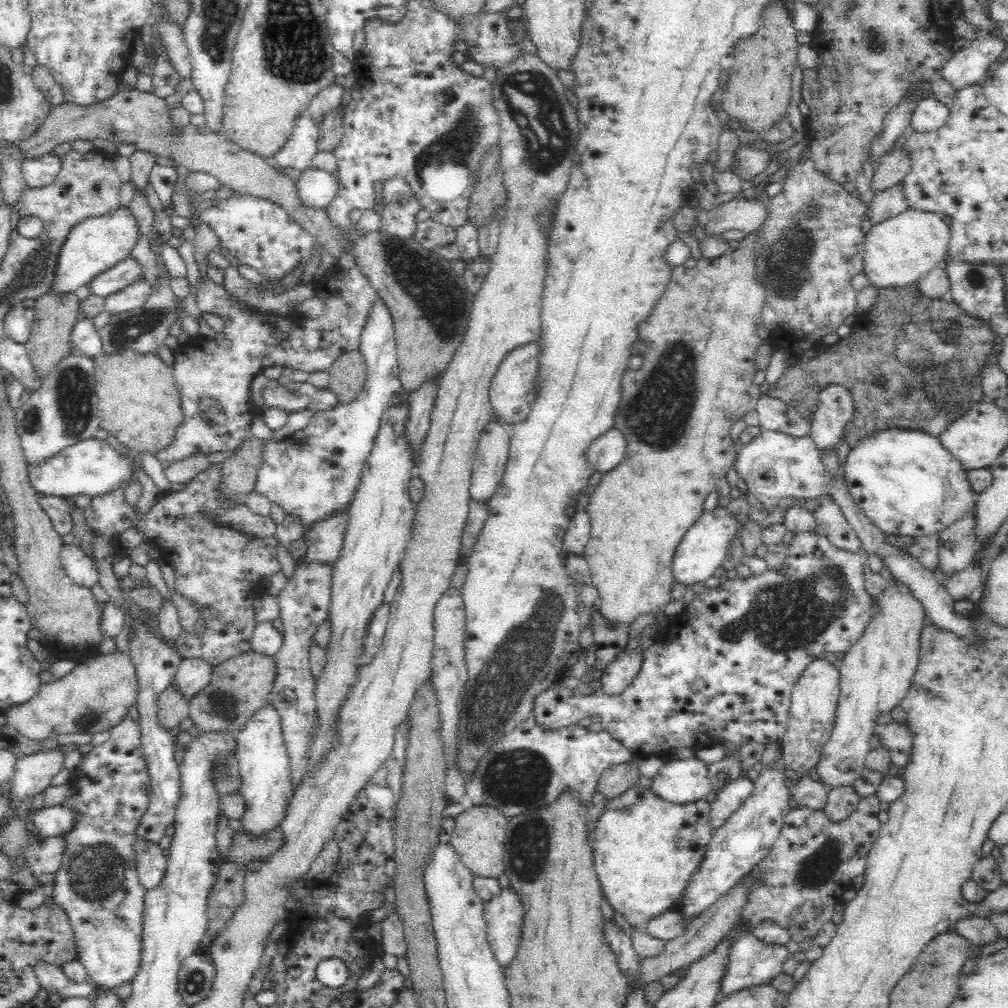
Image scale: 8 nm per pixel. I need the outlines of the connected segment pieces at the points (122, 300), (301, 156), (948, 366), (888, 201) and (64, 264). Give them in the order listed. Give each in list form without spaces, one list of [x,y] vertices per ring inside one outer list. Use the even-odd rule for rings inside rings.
[[[140,274],[140,278],[134,280],[132,284],[128,284],[124,288],[120,288],[118,292],[106,296],[104,298],[104,310],[113,315],[144,307],[144,302],[150,296],[151,290],[151,283]]]
[[[310,111],[301,113],[294,122],[292,135],[284,148],[273,159],[278,167],[303,171],[317,154],[319,124],[314,121]]]
[[[914,283],[906,286],[886,286],[886,288],[881,288],[878,290],[877,300],[873,306],[869,308],[867,312],[862,313],[860,317],[860,324],[862,326],[852,326],[852,331],[848,337],[842,337],[837,343],[829,345],[824,353],[820,353],[812,361],[804,360],[790,367],[787,371],[782,374],[780,380],[769,385],[768,395],[774,398],[778,398],[784,401],[790,406],[797,408],[797,411],[808,420],[813,419],[813,414],[816,412],[817,399],[819,398],[819,392],[826,386],[838,382],[843,384],[848,390],[850,390],[853,398],[853,413],[852,420],[845,425],[845,431],[843,432],[842,438],[844,442],[846,441],[850,447],[856,446],[860,439],[874,434],[882,428],[894,428],[894,426],[900,426],[900,428],[912,428],[912,430],[924,430],[924,433],[937,435],[938,432],[944,430],[950,422],[955,418],[960,418],[960,415],[964,414],[966,410],[973,403],[984,400],[983,392],[980,386],[980,370],[986,362],[986,357],[988,357],[993,347],[992,343],[994,339],[994,333],[990,331],[990,327],[986,323],[966,315],[965,312],[958,306],[953,300],[949,298],[930,298],[925,297],[924,294],[916,288]]]
[[[901,182],[895,184],[892,188],[877,192],[868,203],[866,205],[866,208],[868,208],[866,218],[872,225],[884,222],[888,218],[894,218],[894,216],[904,213],[904,210],[909,208],[906,201],[904,201],[904,195],[902,195]]]
[[[119,207],[102,216],[80,222],[70,230],[64,241],[52,289],[56,292],[73,292],[86,285],[97,274],[130,257],[141,235],[139,228],[136,216],[132,215],[129,207]]]

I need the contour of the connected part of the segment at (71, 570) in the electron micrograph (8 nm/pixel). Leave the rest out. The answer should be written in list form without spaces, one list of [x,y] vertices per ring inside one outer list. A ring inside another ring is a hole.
[[[74,543],[65,544],[60,554],[61,569],[76,584],[91,589],[98,583],[98,572],[92,558],[84,554],[84,550]]]

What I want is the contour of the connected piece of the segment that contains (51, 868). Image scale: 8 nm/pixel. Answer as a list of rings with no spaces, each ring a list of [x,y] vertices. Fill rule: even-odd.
[[[30,834],[30,845],[25,852],[25,860],[29,862],[31,873],[39,877],[41,874],[55,873],[61,865],[63,854],[67,851],[66,838],[46,838],[37,844]]]

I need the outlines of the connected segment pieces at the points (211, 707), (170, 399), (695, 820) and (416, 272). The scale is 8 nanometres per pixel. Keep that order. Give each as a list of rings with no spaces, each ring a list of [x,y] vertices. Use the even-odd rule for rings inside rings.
[[[250,649],[229,658],[213,667],[208,686],[189,701],[189,718],[201,731],[239,731],[260,709],[271,705],[270,696],[276,675],[277,661],[274,655],[266,656]]]
[[[121,350],[113,354],[104,354],[93,358],[95,391],[98,397],[100,426],[114,436],[123,446],[139,451],[152,453],[166,448],[176,428],[182,422],[180,397],[173,379],[173,367],[166,365],[156,354],[146,355],[136,350]]]
[[[632,787],[626,790],[626,792],[623,792],[622,794],[619,794],[618,796],[615,796],[609,800],[603,813],[598,817],[596,823],[594,824],[592,828],[593,832],[590,834],[591,845],[593,846],[593,865],[596,869],[597,880],[601,884],[601,892],[603,893],[603,896],[606,898],[609,905],[613,907],[614,912],[616,912],[616,915],[620,918],[620,920],[622,920],[624,924],[632,926],[634,929],[646,931],[644,924],[646,924],[648,920],[652,920],[654,916],[658,916],[658,914],[662,914],[662,912],[666,912],[673,906],[677,905],[678,900],[682,898],[684,888],[686,888],[686,884],[688,884],[690,876],[696,872],[698,864],[700,864],[704,858],[704,852],[706,852],[707,844],[711,842],[712,828],[710,828],[709,823],[710,813],[710,798],[704,798],[694,802],[686,802],[686,804],[668,802],[667,800],[660,798],[651,789],[651,787]]]
[[[375,230],[367,232],[365,237],[360,237],[355,246],[357,265],[363,270],[364,276],[371,280],[377,296],[384,299],[394,321],[402,392],[405,395],[412,393],[418,390],[422,383],[436,383],[438,386],[469,329],[474,296],[468,292],[462,275],[450,267],[450,261],[422,248],[413,238],[406,241],[394,238],[388,240],[382,231]]]

